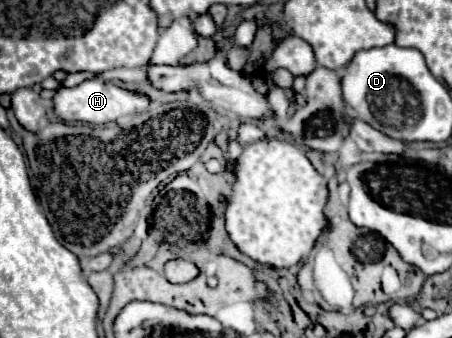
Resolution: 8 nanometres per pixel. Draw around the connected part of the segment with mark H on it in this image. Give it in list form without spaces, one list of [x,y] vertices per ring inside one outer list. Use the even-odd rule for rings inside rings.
[[[90,79],[84,81],[72,89],[62,87],[56,95],[54,95],[54,111],[62,121],[86,121],[86,123],[108,123],[114,121],[118,117],[126,117],[138,111],[146,111],[150,105],[150,97],[136,93],[136,91],[128,91],[122,87],[116,87],[110,81],[100,81],[100,79]]]

